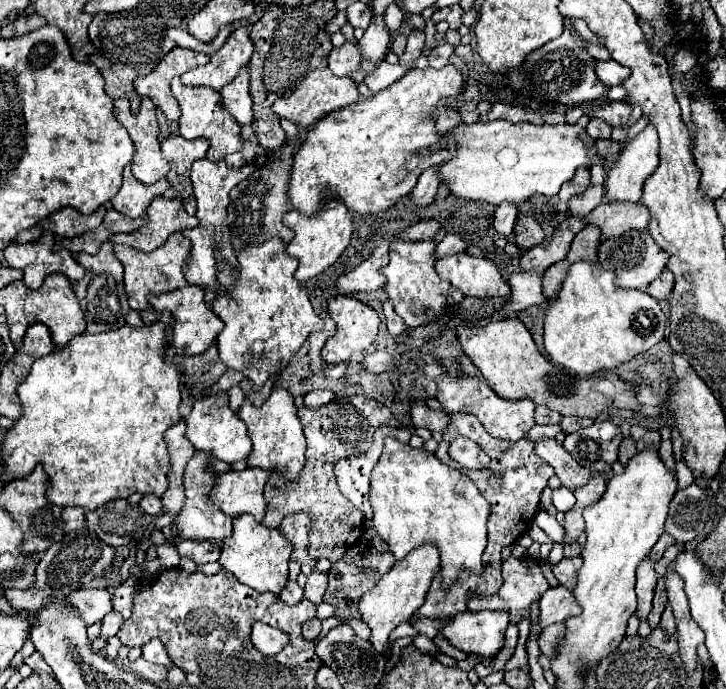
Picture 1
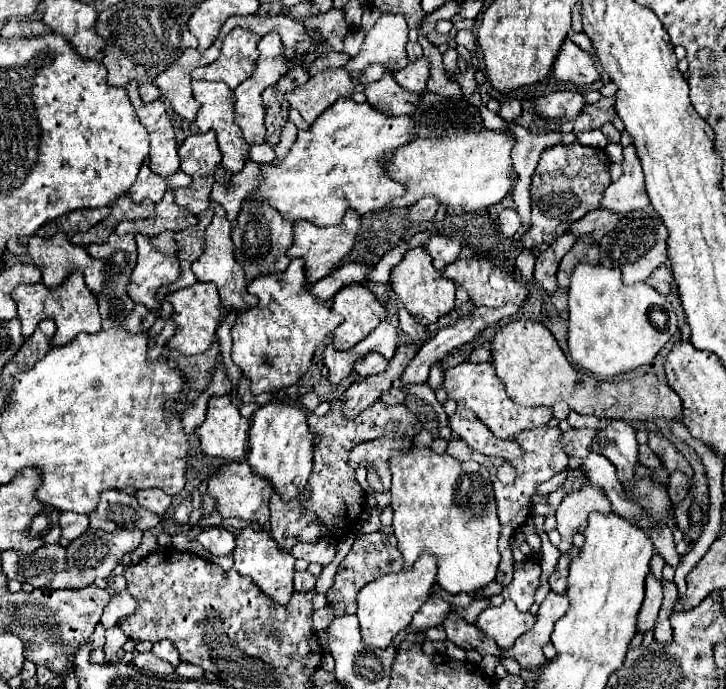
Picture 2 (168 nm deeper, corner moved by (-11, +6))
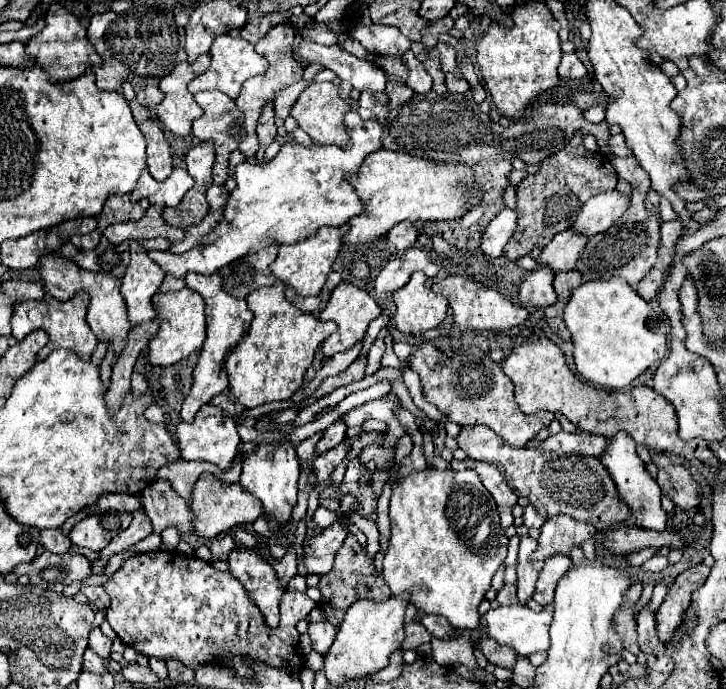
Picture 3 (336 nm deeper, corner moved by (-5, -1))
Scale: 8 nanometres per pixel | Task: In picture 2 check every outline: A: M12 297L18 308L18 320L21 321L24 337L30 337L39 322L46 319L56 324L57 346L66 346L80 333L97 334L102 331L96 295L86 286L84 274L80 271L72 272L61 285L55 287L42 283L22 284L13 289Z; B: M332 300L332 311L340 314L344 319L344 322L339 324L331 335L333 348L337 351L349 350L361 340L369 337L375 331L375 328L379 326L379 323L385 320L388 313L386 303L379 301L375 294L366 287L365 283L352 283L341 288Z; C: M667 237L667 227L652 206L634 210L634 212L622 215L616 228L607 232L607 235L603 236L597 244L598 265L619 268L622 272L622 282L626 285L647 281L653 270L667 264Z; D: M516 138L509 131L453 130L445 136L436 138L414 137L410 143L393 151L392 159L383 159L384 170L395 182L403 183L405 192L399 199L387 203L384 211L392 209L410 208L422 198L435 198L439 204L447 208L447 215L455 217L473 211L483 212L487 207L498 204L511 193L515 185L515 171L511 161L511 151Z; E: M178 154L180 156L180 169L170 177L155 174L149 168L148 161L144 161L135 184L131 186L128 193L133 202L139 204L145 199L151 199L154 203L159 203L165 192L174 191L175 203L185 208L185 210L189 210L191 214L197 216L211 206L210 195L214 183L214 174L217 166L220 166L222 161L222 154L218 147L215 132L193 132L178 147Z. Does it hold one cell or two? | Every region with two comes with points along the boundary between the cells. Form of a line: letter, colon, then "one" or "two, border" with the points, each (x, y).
A: one
B: one
C: one
D: one
E: two, border (180, 169), (191, 180), (187, 186), (178, 187), (173, 190)

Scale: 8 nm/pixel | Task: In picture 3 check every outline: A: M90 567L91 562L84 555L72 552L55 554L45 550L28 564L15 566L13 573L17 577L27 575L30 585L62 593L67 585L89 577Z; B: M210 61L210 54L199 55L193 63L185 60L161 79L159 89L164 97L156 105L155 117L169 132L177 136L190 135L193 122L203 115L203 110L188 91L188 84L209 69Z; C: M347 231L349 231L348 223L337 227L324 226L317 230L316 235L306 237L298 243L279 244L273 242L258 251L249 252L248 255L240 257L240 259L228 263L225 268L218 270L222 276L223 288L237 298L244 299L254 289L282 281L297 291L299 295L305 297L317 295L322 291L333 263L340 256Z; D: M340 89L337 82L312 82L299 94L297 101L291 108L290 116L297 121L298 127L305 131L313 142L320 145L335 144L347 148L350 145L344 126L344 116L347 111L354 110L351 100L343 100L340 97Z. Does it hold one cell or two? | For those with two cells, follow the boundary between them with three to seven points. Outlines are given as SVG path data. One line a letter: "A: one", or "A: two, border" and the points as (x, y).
A: one
B: one
C: two, border (280, 244), (276, 256), (269, 266), (272, 274), (278, 280)
D: one

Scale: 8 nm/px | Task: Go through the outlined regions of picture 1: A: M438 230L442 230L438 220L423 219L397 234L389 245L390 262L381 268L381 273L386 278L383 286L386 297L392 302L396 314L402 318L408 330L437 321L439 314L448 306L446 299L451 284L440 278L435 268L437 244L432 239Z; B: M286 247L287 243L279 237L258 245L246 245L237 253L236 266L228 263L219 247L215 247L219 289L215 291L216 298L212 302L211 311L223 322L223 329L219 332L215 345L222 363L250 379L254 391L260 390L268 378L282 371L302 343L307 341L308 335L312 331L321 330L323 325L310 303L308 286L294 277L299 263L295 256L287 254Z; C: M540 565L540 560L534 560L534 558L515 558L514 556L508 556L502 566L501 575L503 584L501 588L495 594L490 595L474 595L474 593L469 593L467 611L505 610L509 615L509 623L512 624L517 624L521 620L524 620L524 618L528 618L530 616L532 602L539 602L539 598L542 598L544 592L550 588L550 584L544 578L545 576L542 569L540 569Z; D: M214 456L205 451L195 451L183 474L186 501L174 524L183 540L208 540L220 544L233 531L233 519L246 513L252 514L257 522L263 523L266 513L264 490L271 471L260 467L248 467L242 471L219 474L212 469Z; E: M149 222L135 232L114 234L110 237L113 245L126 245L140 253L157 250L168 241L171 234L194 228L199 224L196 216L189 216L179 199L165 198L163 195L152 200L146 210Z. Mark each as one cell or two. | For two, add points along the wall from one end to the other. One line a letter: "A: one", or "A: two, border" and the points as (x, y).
A: two, border (397, 237), (402, 236), (413, 240), (431, 239)
B: one
C: one
D: two, border (219, 474), (209, 496), (225, 513), (233, 518)
E: one

